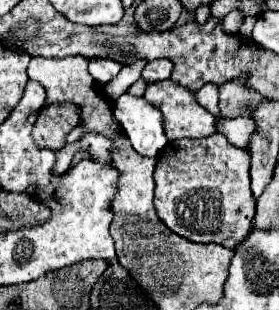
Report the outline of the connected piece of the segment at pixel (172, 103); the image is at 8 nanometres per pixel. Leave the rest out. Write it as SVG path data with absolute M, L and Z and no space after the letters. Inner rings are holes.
M174 81L148 83L146 101L156 105L164 115L164 131L168 141L182 137L202 139L216 133L216 119L198 105L194 95Z

